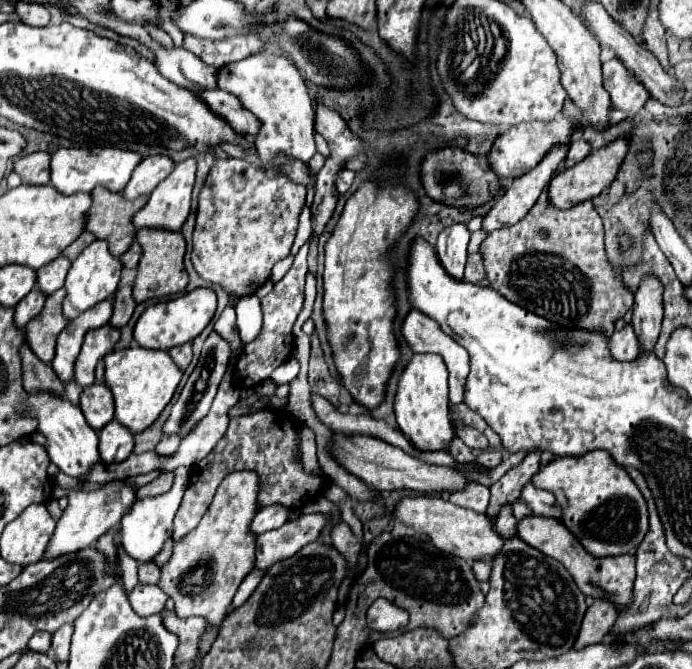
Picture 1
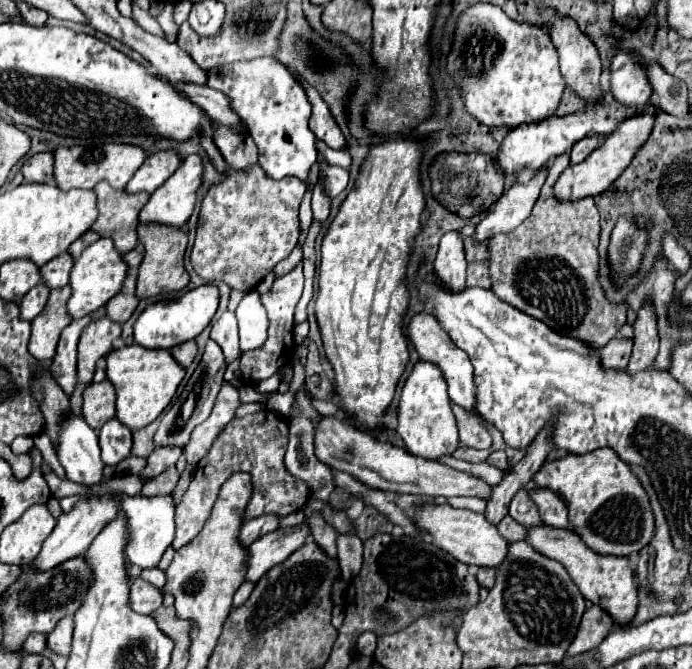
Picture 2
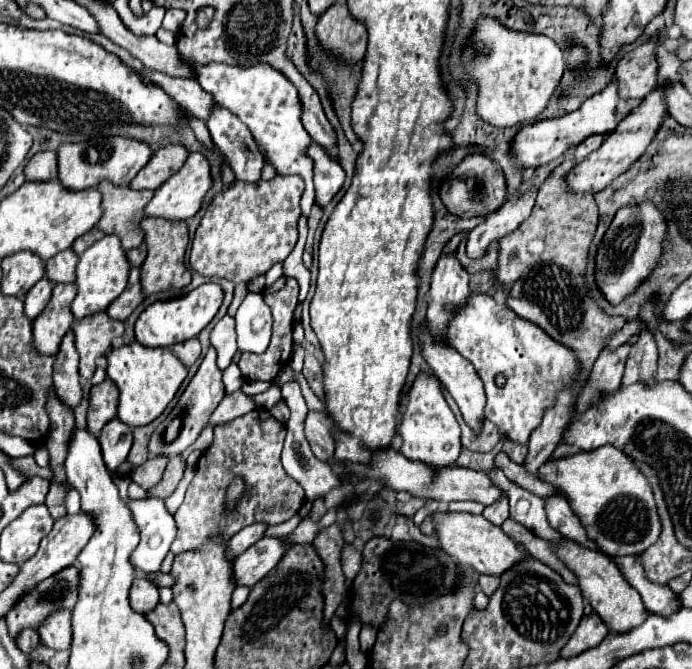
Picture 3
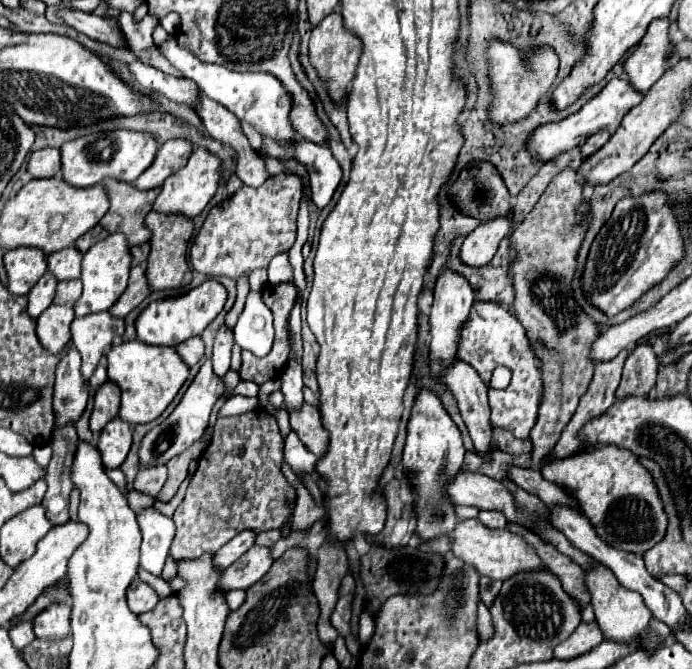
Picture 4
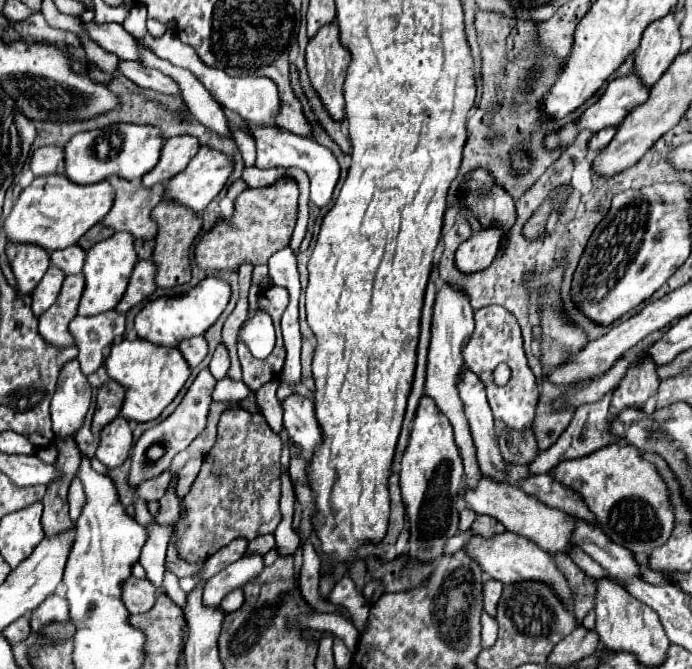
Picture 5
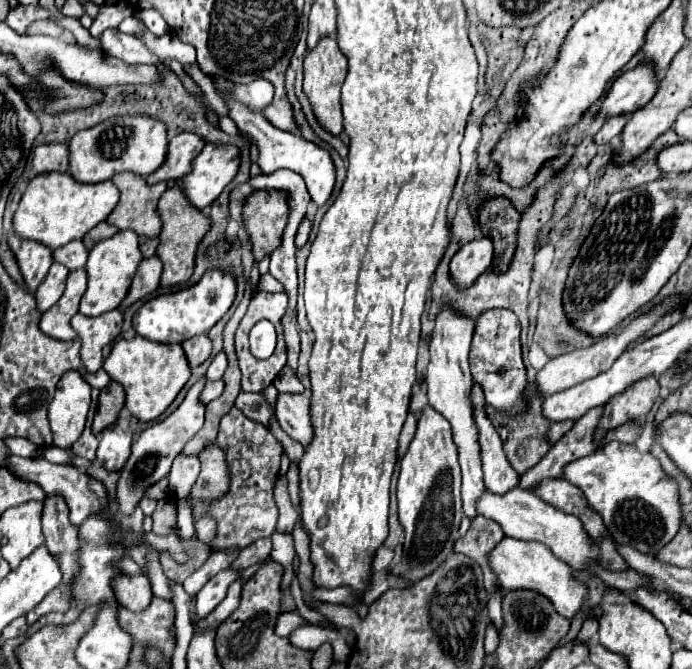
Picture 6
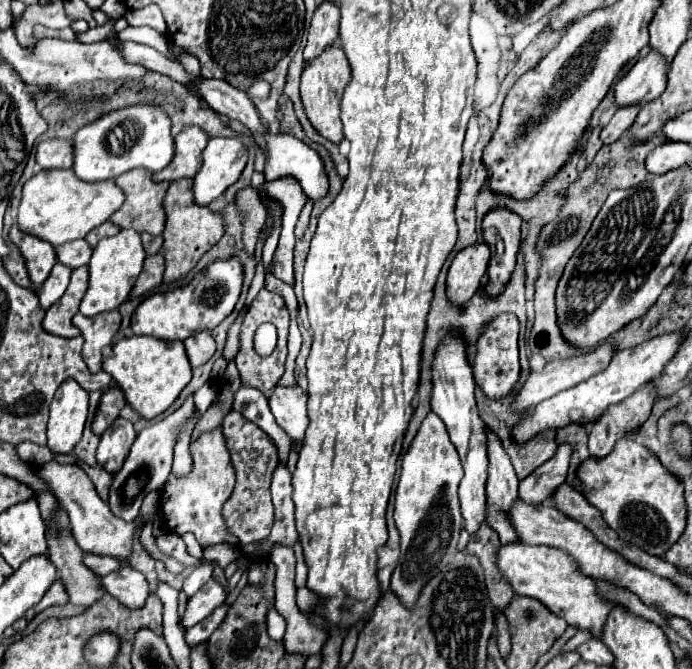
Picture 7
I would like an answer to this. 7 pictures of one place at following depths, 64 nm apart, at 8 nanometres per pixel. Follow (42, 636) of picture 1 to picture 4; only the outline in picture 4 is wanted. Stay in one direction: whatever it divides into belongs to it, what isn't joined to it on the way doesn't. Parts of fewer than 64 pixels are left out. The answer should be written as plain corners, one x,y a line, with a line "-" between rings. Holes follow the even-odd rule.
18,622
18,626
10,628
10,640
12,640
12,644
22,652
22,650
34,640
32,622

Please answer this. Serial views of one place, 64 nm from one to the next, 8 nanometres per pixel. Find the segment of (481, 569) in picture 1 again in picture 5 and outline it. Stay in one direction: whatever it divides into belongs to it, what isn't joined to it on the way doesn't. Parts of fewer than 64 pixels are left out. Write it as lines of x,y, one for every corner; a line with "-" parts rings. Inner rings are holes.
486,580
484,586
482,586
482,594
484,594
484,610
490,616
494,616
496,614
498,598
502,594
502,582
498,582
498,580

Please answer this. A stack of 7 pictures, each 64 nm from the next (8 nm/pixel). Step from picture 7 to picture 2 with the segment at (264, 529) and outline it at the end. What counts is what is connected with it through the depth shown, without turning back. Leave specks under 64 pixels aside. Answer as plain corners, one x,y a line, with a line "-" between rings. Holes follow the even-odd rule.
260,410
254,416
250,414
244,418
234,418
220,432
216,442
212,444
212,450
198,462
198,472
194,472
192,482
182,496
182,504
176,506
176,536
174,536
172,546
180,548
188,544
202,530
202,524
210,516
210,510
218,496
220,486
234,472
252,474
254,494
246,508
246,520
268,514
268,512
286,516
290,512
300,510
310,498
310,488
304,480
296,478
294,474
286,470
284,466
286,446
288,446
288,420
286,418
270,410

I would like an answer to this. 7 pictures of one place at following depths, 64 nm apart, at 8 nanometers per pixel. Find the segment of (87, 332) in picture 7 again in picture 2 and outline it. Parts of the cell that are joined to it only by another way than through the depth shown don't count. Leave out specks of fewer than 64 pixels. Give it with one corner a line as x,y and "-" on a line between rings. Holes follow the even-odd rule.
102,316
84,328
78,342
78,380
84,384
92,382
96,360
112,350
112,342
120,336
122,326

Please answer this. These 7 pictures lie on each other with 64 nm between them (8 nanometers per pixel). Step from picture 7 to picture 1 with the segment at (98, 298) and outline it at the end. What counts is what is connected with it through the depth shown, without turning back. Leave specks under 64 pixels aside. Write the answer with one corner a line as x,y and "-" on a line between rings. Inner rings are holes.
94,240
90,246
86,246
82,250
82,254
72,262
68,276
66,276
66,284
64,284
66,296
64,296
64,302
62,302
64,316
68,320
72,320
78,314
82,314
84,310
92,308
94,304
110,298
118,288
120,272
122,272
122,264
120,264
118,258
114,258
108,252
108,244
104,240

